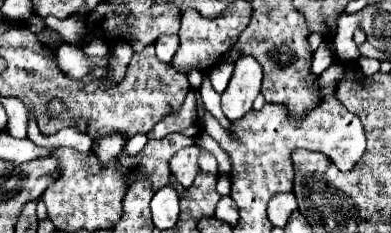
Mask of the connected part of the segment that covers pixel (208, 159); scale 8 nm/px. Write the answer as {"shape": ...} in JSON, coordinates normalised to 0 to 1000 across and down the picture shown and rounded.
{"shape":[[[517,644],[517,661],[512,661],[512,730],[517,730],[522,747],[547,747],[547,755],[558,755],[552,678],[547,678],[537,652],[527,652],[527,644]]]}

